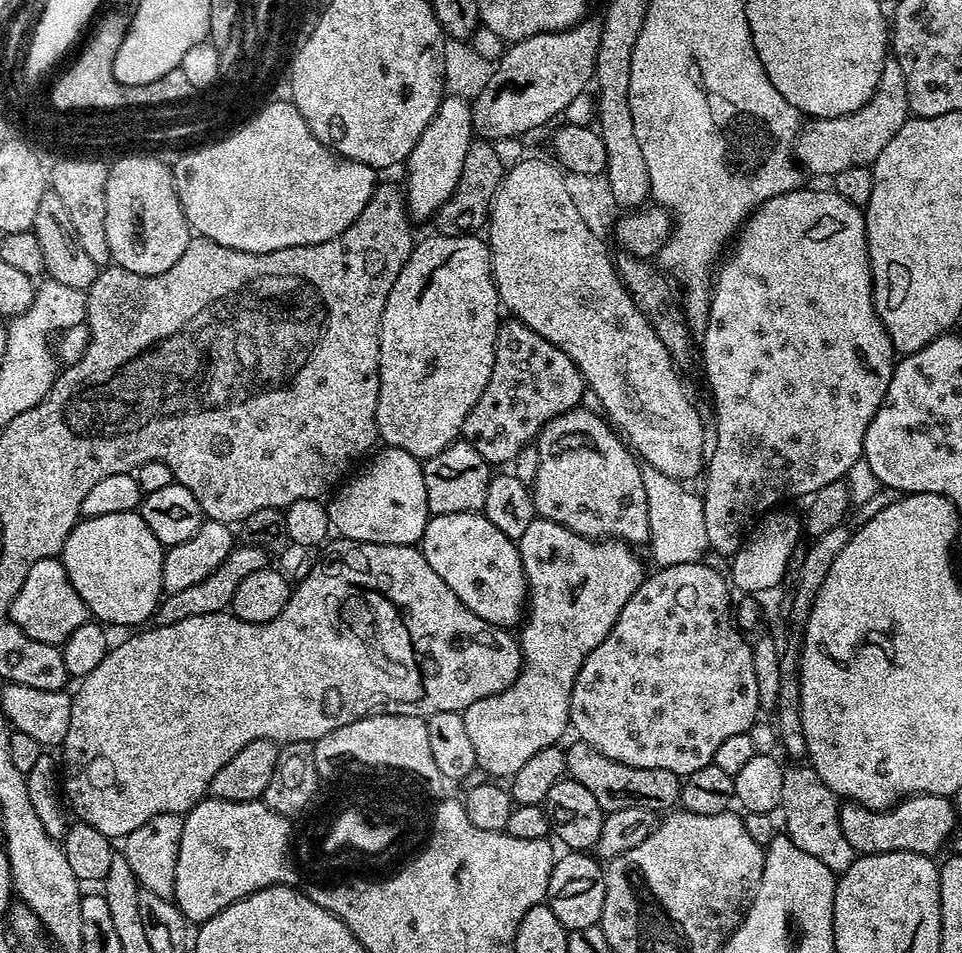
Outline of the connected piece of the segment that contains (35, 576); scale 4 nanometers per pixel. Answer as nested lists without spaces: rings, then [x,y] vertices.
[[[53,558],[39,560],[30,566],[30,575],[22,585],[22,590],[18,590],[18,598],[14,598],[12,603],[10,620],[30,634],[30,638],[60,646],[66,638],[70,638],[70,634],[74,634],[74,630],[78,630],[78,626],[89,623],[90,613],[86,602],[82,602],[74,590],[63,563]]]

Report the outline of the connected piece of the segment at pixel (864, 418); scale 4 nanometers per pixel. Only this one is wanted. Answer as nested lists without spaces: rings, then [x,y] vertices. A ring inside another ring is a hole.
[[[835,190],[804,191],[784,192],[780,196],[764,200],[760,207],[744,221],[727,253],[728,261],[726,256],[710,284],[708,320],[704,323],[702,335],[704,335],[704,376],[708,379],[708,388],[712,391],[712,404],[716,407],[716,453],[713,456],[711,453],[706,460],[702,499],[708,547],[712,552],[716,551],[718,555],[725,558],[735,556],[736,549],[742,543],[742,533],[753,523],[754,518],[775,509],[776,499],[779,496],[807,498],[813,492],[822,490],[822,486],[830,486],[830,482],[844,480],[847,477],[850,466],[854,466],[854,462],[858,462],[863,457],[866,430],[874,414],[878,414],[878,406],[882,406],[882,398],[890,386],[892,377],[894,349],[878,318],[876,307],[872,305],[872,271],[868,261],[863,211],[846,202],[846,198],[842,198]]]

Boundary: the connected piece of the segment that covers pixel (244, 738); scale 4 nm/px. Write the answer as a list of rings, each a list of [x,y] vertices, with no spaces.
[[[357,540],[340,542],[340,545],[325,560],[319,561],[317,559],[313,563],[312,569],[303,573],[299,578],[301,579],[300,585],[297,583],[293,587],[292,597],[286,602],[286,610],[282,610],[282,614],[278,614],[278,618],[274,618],[270,622],[266,622],[265,624],[242,622],[238,617],[233,616],[231,611],[225,610],[223,612],[215,612],[214,614],[198,614],[198,618],[182,618],[182,622],[174,622],[173,624],[148,626],[143,630],[137,631],[140,632],[137,636],[126,637],[117,648],[116,645],[109,647],[106,658],[102,658],[102,663],[94,670],[90,670],[90,674],[82,677],[79,681],[80,689],[74,692],[72,696],[70,730],[66,730],[66,738],[62,745],[62,751],[64,751],[64,760],[62,758],[62,792],[66,797],[67,803],[69,805],[72,803],[76,807],[76,812],[80,815],[77,817],[81,821],[92,824],[94,830],[98,830],[103,836],[123,838],[130,835],[134,830],[138,830],[138,826],[142,826],[142,822],[150,822],[150,818],[154,818],[158,814],[170,814],[171,812],[187,814],[195,804],[199,804],[201,800],[209,795],[214,774],[218,774],[218,770],[222,770],[222,766],[226,766],[226,762],[230,762],[230,758],[234,758],[234,754],[238,754],[238,750],[242,750],[242,746],[250,746],[250,742],[254,742],[255,740],[274,740],[281,745],[302,742],[303,740],[315,742],[321,740],[326,734],[338,730],[338,726],[346,726],[350,722],[361,720],[364,716],[381,716],[383,712],[394,714],[395,716],[423,716],[425,718],[434,714],[442,714],[443,712],[459,712],[463,714],[470,706],[474,706],[474,702],[478,702],[482,698],[490,698],[494,694],[498,694],[502,690],[509,688],[521,674],[522,653],[517,637],[509,629],[499,628],[497,624],[491,624],[482,618],[478,618],[478,614],[474,614],[474,610],[470,610],[470,606],[466,606],[462,602],[462,598],[458,598],[458,594],[454,594],[454,590],[450,590],[450,586],[446,586],[446,582],[442,582],[442,578],[438,578],[437,572],[431,568],[430,562],[426,562],[426,558],[420,553],[419,547],[410,544],[359,544]]]

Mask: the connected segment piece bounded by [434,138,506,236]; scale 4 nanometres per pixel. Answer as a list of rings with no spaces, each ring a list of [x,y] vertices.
[[[483,138],[473,139],[466,150],[466,162],[462,162],[462,174],[458,174],[458,186],[442,202],[434,217],[435,231],[442,236],[467,236],[481,231],[488,223],[488,213],[498,186],[504,181],[506,164],[496,153],[497,145]]]

